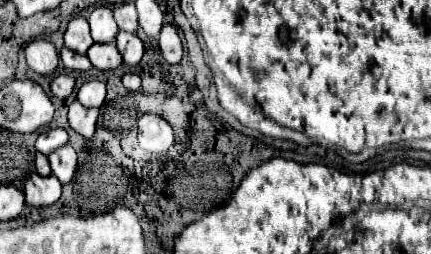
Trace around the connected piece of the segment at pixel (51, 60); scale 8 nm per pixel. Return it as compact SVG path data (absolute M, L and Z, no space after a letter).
M35 39L25 47L25 55L27 55L27 65L41 75L49 75L57 69L59 65L59 53L55 49L53 43L45 41L45 39Z

